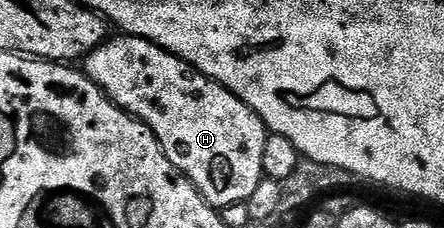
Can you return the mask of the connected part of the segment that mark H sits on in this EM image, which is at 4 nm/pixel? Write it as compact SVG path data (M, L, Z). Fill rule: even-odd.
M115 36L109 37L102 45L94 48L82 59L82 69L85 76L118 108L122 108L127 114L131 114L132 117L140 119L140 121L144 122L150 128L150 132L154 132L154 136L158 140L162 152L166 152L166 156L170 160L170 164L174 164L174 168L178 168L178 172L182 172L191 180L196 191L208 203L214 207L223 208L235 202L247 202L250 196L254 196L254 188L258 188L258 184L265 178L264 169L262 168L262 151L266 149L266 140L270 131L265 126L263 120L241 98L234 96L225 86L218 84L212 78L206 77L202 72L198 72L190 64L183 62L178 56L174 56L170 52L158 48L152 42L147 42L141 38L133 38L131 36L116 37L120 38L115 38Z

